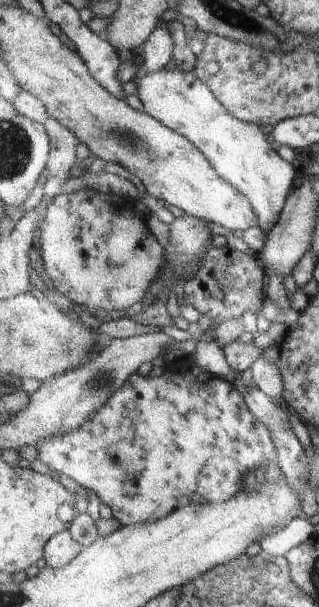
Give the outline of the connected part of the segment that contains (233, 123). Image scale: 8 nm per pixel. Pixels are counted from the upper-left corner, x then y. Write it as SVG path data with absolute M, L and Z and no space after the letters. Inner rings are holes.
M143 55L139 61L141 71L135 81L145 109L197 144L217 168L219 175L249 196L257 215L260 215L261 227L267 232L271 231L280 221L289 196L301 181L299 167L279 155L272 136L265 133L262 125L233 115L209 84L197 77L195 69L185 72L163 68L150 72L143 70Z

